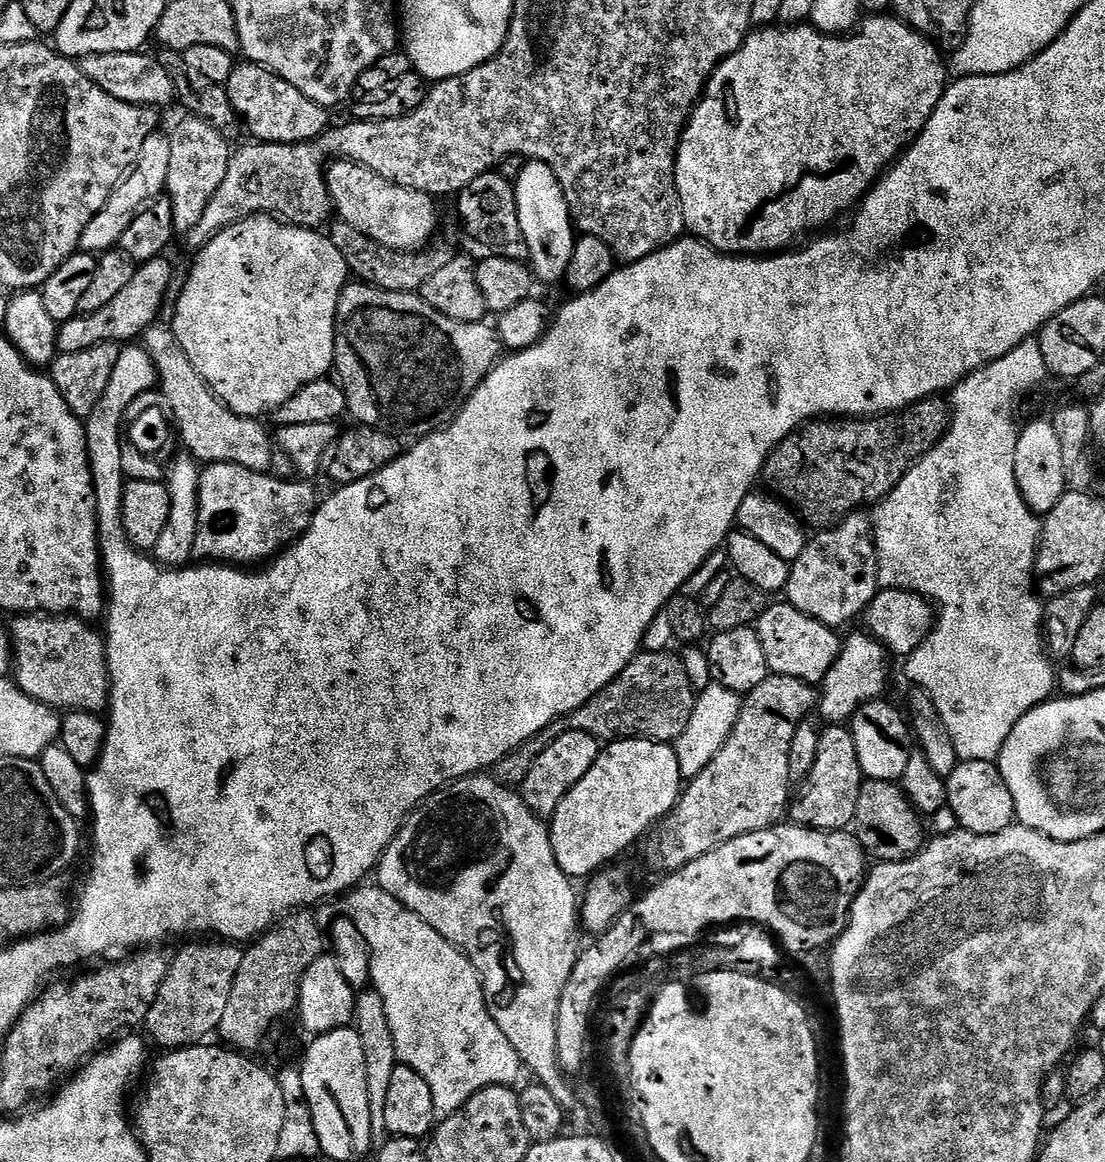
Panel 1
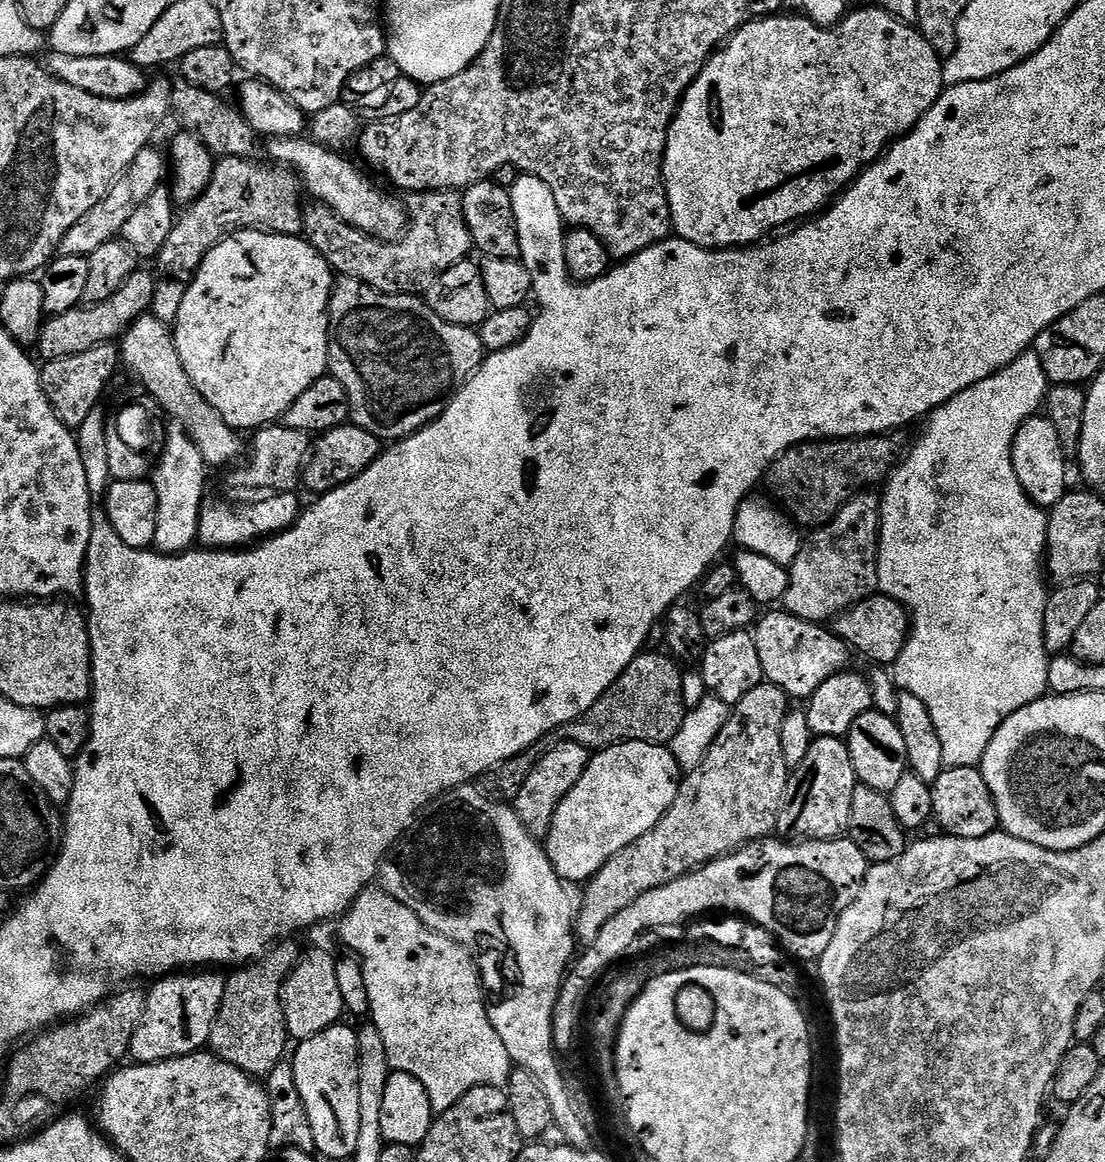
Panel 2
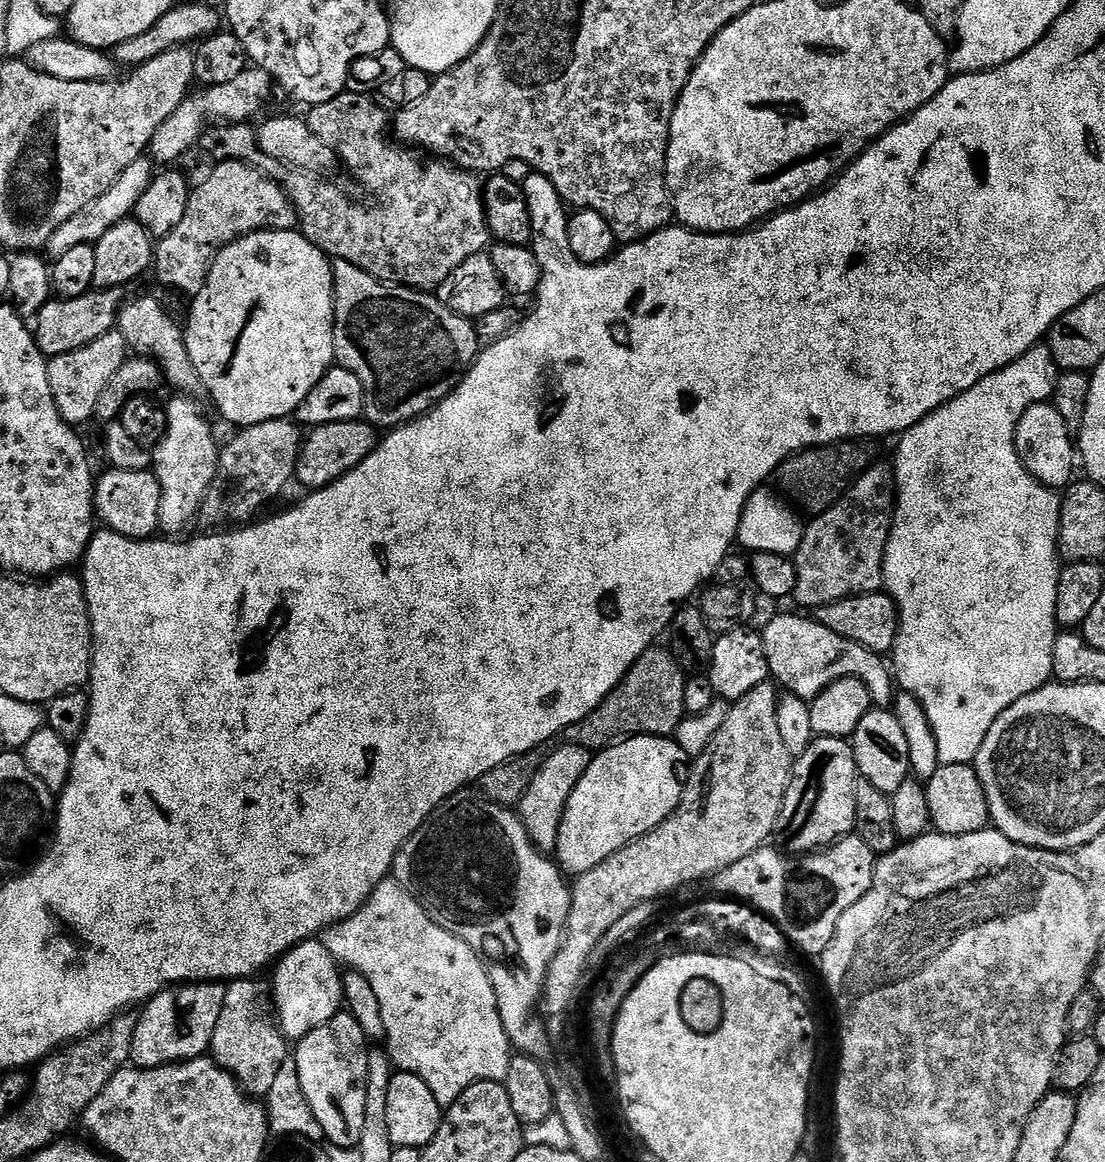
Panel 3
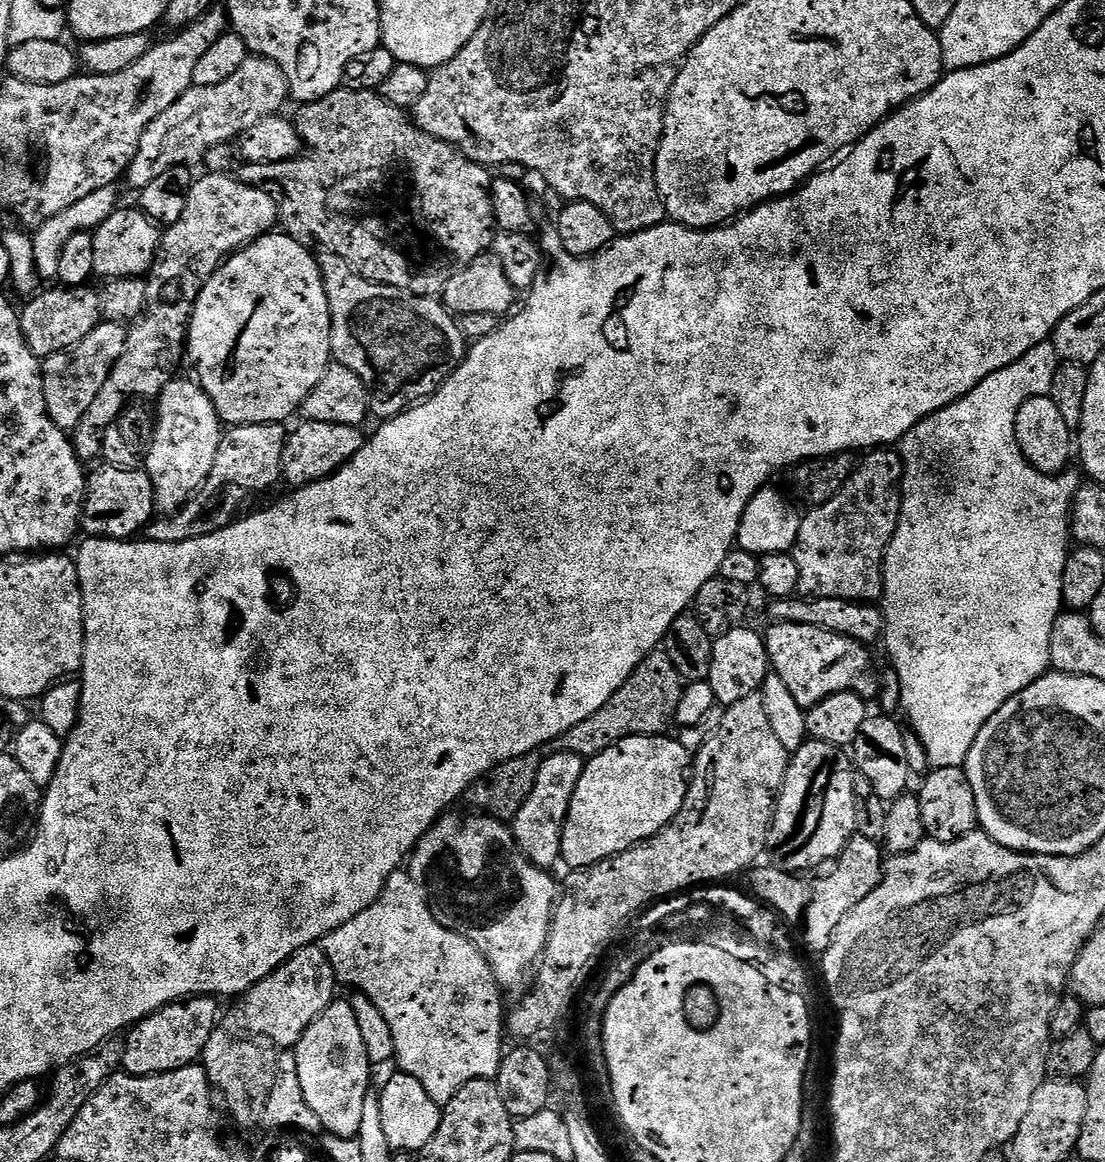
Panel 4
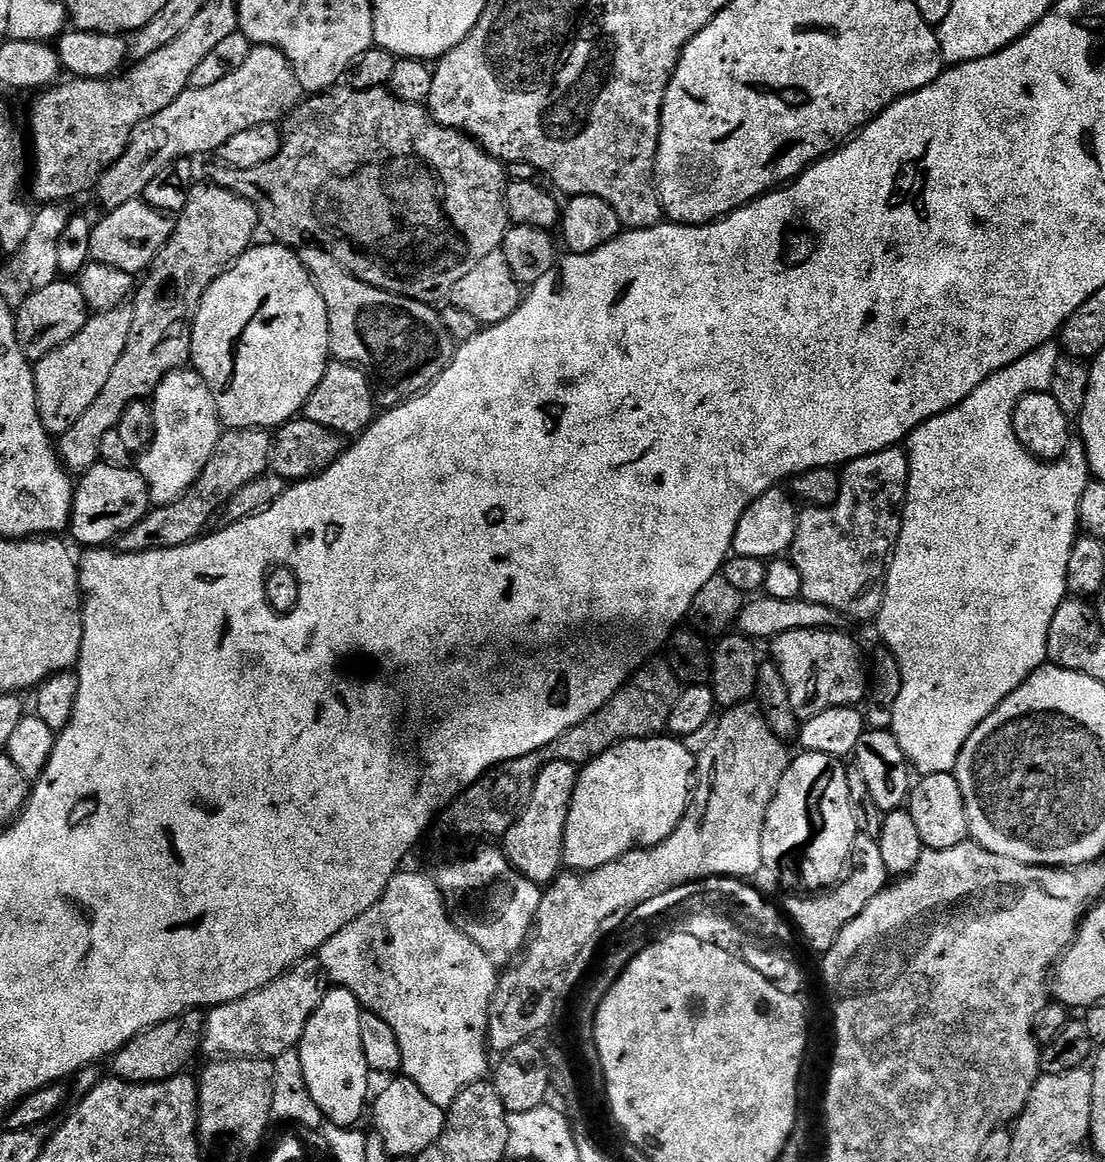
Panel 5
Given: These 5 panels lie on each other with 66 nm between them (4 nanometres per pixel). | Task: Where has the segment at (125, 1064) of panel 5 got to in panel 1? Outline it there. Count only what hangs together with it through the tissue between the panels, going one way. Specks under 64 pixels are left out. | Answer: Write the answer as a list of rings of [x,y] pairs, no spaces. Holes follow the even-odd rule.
[[[215,942],[216,944],[192,944],[184,948],[176,956],[176,961],[171,961],[168,975],[160,985],[156,1001],[146,1021],[146,1029],[152,1035],[154,1043],[160,1050],[175,1050],[187,1048],[197,1042],[203,1041],[217,1031],[222,1022],[222,1014],[226,1014],[226,1006],[230,1002],[230,990],[234,986],[234,978],[238,974],[238,966],[242,962],[244,952],[235,943]]]

